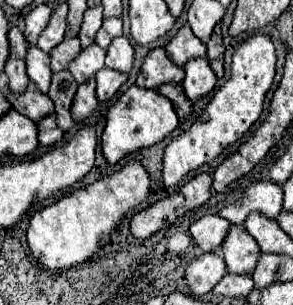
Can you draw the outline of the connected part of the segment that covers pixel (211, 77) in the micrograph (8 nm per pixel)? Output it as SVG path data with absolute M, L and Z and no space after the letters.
M206 57L190 59L186 63L184 71L186 71L186 77L182 81L182 87L188 95L188 99L192 99L192 101L198 101L208 91L212 91L212 87L216 85L216 73L212 71Z

